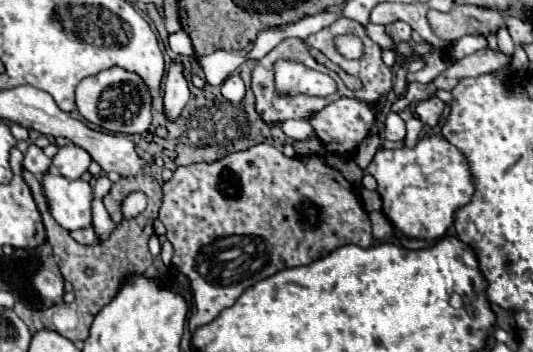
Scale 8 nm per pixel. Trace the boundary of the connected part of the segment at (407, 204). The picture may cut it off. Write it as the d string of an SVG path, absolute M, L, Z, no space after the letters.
M440 133L428 135L412 149L384 149L374 155L366 171L378 181L382 197L382 213L408 237L440 239L454 223L456 209L472 201L476 179L468 169L468 161Z

